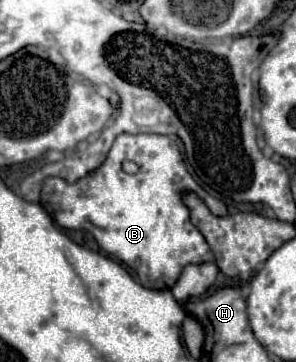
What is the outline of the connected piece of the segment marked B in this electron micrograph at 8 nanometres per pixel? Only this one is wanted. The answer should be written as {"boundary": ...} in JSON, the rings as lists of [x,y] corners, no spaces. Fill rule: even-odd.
{"boundary":[[[140,133],[140,135],[118,135],[104,165],[94,171],[92,175],[80,179],[78,183],[70,185],[66,181],[62,181],[60,177],[48,177],[44,181],[44,187],[42,187],[42,207],[52,215],[52,219],[64,227],[64,229],[88,229],[96,243],[112,257],[120,259],[122,263],[126,263],[128,267],[132,267],[136,273],[138,273],[138,279],[144,287],[148,289],[170,289],[182,267],[188,264],[199,264],[206,261],[214,261],[214,255],[204,239],[204,235],[190,223],[190,217],[188,217],[188,209],[186,205],[182,205],[182,199],[180,199],[180,189],[190,189],[194,191],[210,209],[212,215],[216,217],[226,217],[228,211],[226,211],[226,205],[218,199],[214,199],[212,195],[208,195],[194,179],[192,175],[186,171],[184,167],[184,161],[182,161],[182,155],[178,151],[178,145],[176,141],[172,141],[168,135],[154,135],[154,133]],[[126,159],[132,159],[140,171],[136,175],[128,175],[122,171],[122,163]]]}

